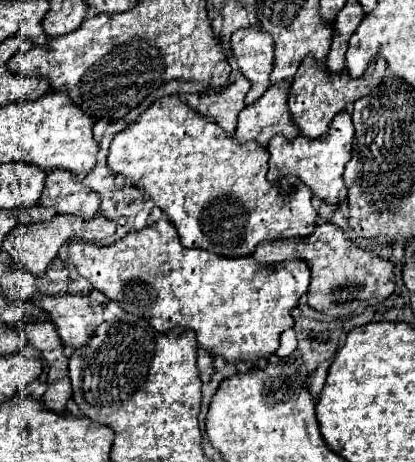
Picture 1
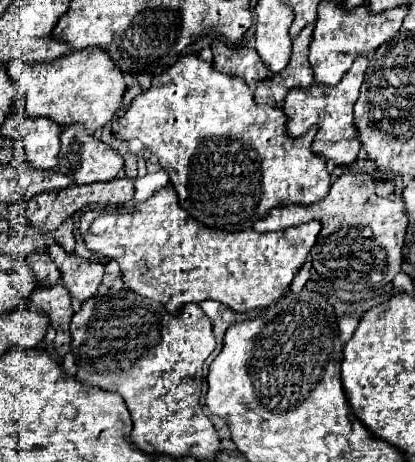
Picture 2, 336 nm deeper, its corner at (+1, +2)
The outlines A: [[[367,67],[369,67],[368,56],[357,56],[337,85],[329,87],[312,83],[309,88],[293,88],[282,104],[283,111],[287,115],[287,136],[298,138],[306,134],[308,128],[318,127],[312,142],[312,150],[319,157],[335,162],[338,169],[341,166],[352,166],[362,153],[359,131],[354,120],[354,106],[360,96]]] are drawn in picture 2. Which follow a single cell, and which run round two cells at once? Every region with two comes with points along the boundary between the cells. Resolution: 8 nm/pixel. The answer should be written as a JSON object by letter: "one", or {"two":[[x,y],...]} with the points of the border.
{"A":"one"}

